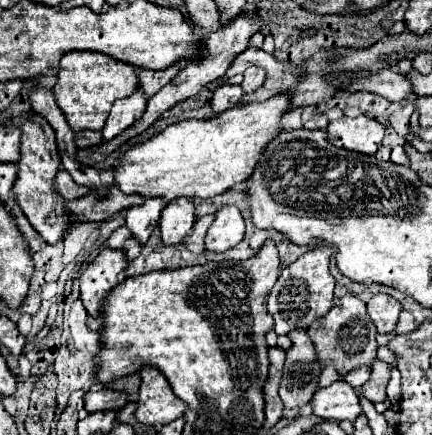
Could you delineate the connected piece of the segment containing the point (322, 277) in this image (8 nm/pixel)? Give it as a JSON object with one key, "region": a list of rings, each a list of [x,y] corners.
{"region":[[[314,247],[298,257],[292,265],[284,267],[268,299],[268,313],[274,317],[274,331],[288,335],[294,329],[306,329],[316,319],[324,317],[334,305],[334,279],[328,271],[332,247]]]}

